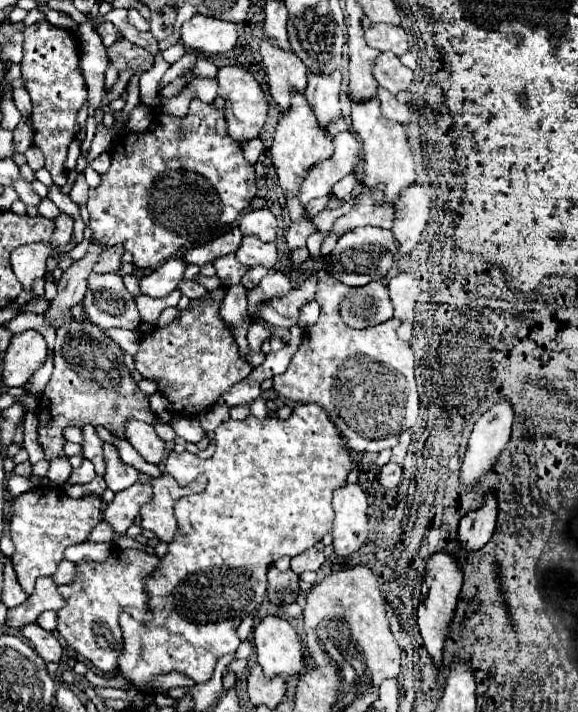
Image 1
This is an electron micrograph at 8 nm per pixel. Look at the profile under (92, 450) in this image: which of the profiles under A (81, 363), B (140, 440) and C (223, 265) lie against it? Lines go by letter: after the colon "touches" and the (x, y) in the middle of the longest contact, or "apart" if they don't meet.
A: touches (89, 424)
B: apart
C: apart

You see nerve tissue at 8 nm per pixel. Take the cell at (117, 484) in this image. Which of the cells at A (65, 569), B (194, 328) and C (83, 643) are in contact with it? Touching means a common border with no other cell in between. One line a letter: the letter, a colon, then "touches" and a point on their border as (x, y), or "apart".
A: apart
B: apart
C: apart

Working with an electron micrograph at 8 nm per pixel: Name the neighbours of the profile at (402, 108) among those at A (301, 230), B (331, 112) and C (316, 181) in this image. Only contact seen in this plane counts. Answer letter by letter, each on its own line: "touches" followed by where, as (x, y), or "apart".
A: apart
B: apart
C: apart

